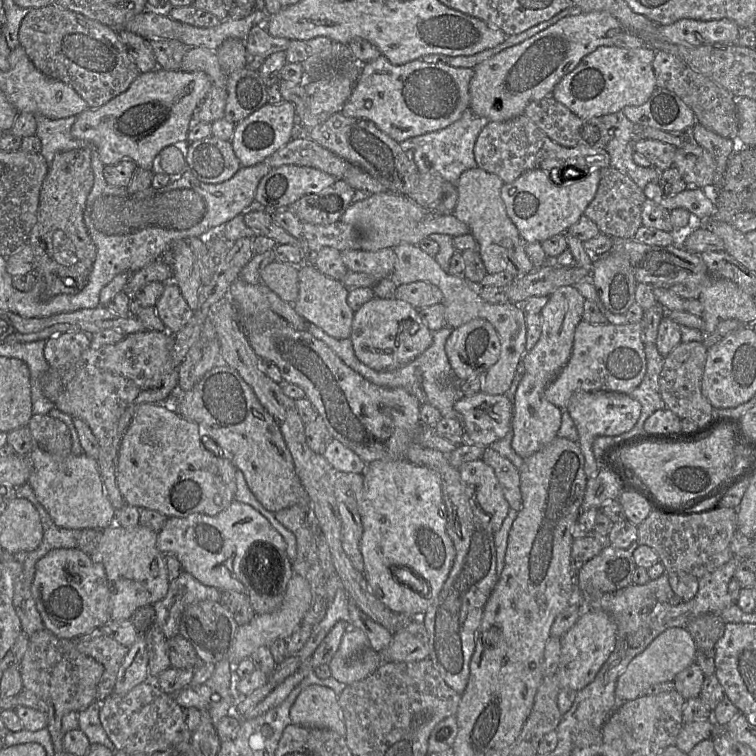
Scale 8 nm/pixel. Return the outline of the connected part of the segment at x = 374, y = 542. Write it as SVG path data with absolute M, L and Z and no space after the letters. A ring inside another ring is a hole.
M405 459L375 460L373 462L366 463L366 467L362 476L363 489L358 506L363 525L363 534L360 540L360 550L364 562L364 569L362 574L367 582L369 590L373 593L373 595L392 611L407 618L421 618L421 616L427 610L431 600L440 592L445 580L450 573L455 557L455 548L453 542L446 531L447 511L444 502L440 476L436 472L425 466L411 463L410 461L407 461ZM392 567L407 567L415 571L429 584L430 592L428 593L428 595L422 595L409 586L399 582L392 573Z

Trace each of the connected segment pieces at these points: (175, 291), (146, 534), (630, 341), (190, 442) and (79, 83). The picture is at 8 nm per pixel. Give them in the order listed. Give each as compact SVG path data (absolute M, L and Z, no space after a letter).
M174 281L165 284L163 293L154 307L164 324L165 330L170 333L176 333L185 327L195 314Z
M114 523L89 554L92 561L104 566L111 590L111 621L129 620L134 612L159 601L168 592L170 579L166 557L156 545L157 532L137 525L123 528Z
M581 320L574 333L568 362L545 389L551 404L565 409L570 397L578 391L609 391L629 394L642 381L646 357L640 322L625 325L595 325Z
M141 403L135 406L133 418L127 427L119 445L117 454L117 464L115 470L115 480L117 487L125 501L125 504L139 508L156 510L167 517L187 517L194 513L201 513L214 516L227 508L235 500L236 479L235 473L237 468L227 459L213 454L205 448L201 441L203 432L200 426L179 414L171 405L165 403Z
M54 4L30 9L18 37L39 71L70 85L90 108L99 108L125 92L140 74L114 28Z

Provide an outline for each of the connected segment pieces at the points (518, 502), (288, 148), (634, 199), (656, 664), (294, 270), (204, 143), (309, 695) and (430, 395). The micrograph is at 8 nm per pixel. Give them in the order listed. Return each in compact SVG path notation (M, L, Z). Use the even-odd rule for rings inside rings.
M485 447L481 460L493 468L510 509L518 512L522 505L519 469L488 447Z
M295 135L285 146L265 161L271 168L282 165L299 165L319 169L342 179L352 165L334 152L305 136Z
M615 168L599 170L600 180L593 200L584 211L584 216L592 220L599 230L614 239L631 239L642 224L642 209L648 200L642 188L630 177Z
M672 627L660 633L645 650L637 655L620 673L615 688L615 697L619 703L634 700L647 694L647 690L656 684L672 682L673 679L690 665L695 664L697 646L686 628Z
M275 260L261 271L261 283L283 301L292 304L297 299L299 292L298 266Z
M214 136L185 145L184 152L186 170L205 183L225 182L242 167L231 142Z
M326 686L303 689L290 709L290 719L300 726L330 729L342 737L346 734L338 695Z
M309 323L307 331L315 338L324 342L348 367L352 368L369 381L387 388L402 388L415 396L420 404L429 404L437 408L442 417L455 418L463 425L461 415L455 410L455 403L464 396L460 390L460 380L451 368L446 352L445 343L454 328L445 325L433 332L431 345L409 363L388 371L376 371L363 364L355 355L352 342L348 339L335 338L317 326Z

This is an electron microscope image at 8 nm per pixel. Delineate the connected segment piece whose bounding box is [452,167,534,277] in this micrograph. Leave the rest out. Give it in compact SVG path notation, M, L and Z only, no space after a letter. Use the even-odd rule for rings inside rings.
M480 167L464 171L456 182L458 201L452 214L469 227L489 274L507 271L515 277L520 277L531 273L534 266L524 249L525 243L528 242L521 238L517 227L507 215L501 198L503 184L499 176Z

